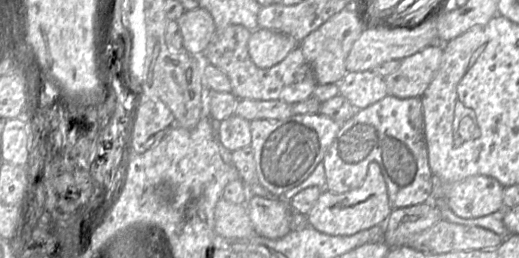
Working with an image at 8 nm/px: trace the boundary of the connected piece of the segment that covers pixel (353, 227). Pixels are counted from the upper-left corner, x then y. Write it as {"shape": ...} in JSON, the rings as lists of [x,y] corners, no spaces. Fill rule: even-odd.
{"shape":[[[370,163],[362,185],[343,194],[323,190],[313,208],[306,215],[309,225],[318,232],[331,236],[351,236],[383,224],[392,212],[387,185],[379,164]]]}

